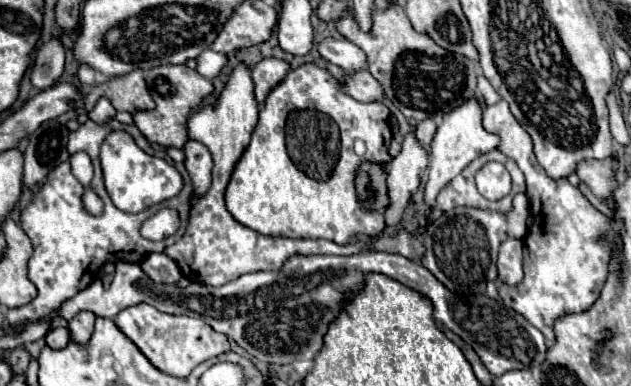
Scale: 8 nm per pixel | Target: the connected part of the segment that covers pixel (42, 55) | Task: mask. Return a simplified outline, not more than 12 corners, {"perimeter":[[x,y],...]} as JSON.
{"perimeter":[[58,37],[42,45],[30,75],[40,91],[64,71],[66,51]]}

